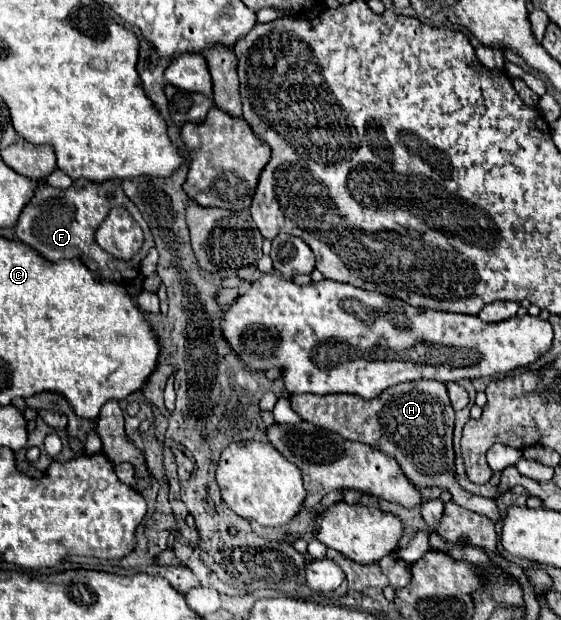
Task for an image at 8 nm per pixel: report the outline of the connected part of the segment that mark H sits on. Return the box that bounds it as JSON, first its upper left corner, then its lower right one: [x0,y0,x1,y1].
[290,380,500,522]

